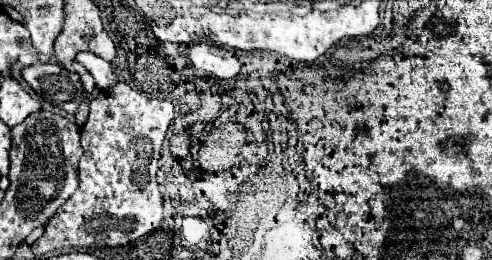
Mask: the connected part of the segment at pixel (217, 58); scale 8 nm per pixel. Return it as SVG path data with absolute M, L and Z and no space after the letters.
M194 45L190 61L198 71L206 71L218 79L234 79L240 73L240 61L234 51L214 45Z

